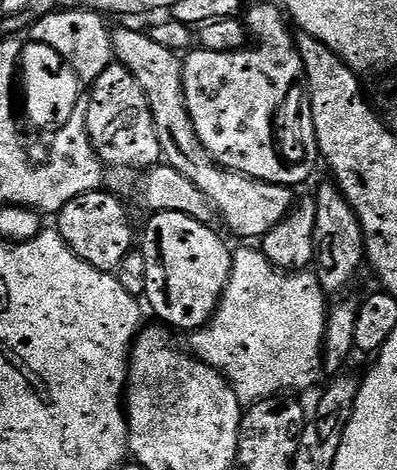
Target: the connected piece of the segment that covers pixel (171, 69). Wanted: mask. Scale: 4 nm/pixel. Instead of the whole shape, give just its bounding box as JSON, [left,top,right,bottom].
[112,28,294,239]

